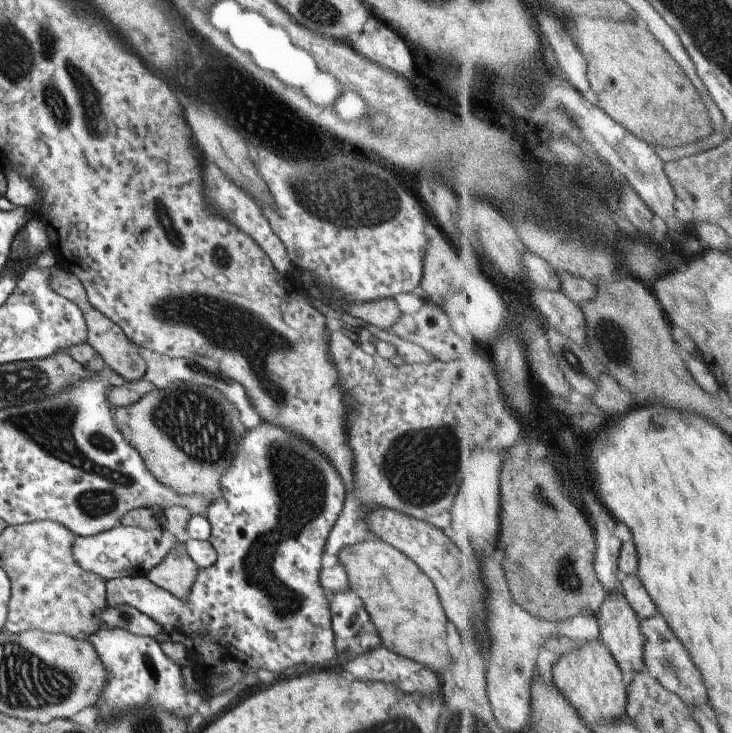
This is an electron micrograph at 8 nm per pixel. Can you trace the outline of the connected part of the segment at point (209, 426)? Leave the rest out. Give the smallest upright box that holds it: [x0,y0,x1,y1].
[111,382,246,503]

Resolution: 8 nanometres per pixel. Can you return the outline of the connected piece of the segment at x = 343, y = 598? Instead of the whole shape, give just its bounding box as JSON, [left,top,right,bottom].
[329,590,370,638]

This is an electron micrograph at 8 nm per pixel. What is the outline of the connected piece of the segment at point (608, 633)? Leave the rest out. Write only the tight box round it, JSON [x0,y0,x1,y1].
[597,591,646,681]

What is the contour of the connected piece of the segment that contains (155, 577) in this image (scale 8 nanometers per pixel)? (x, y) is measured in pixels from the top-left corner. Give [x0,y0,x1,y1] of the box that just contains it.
[145,540,198,599]

